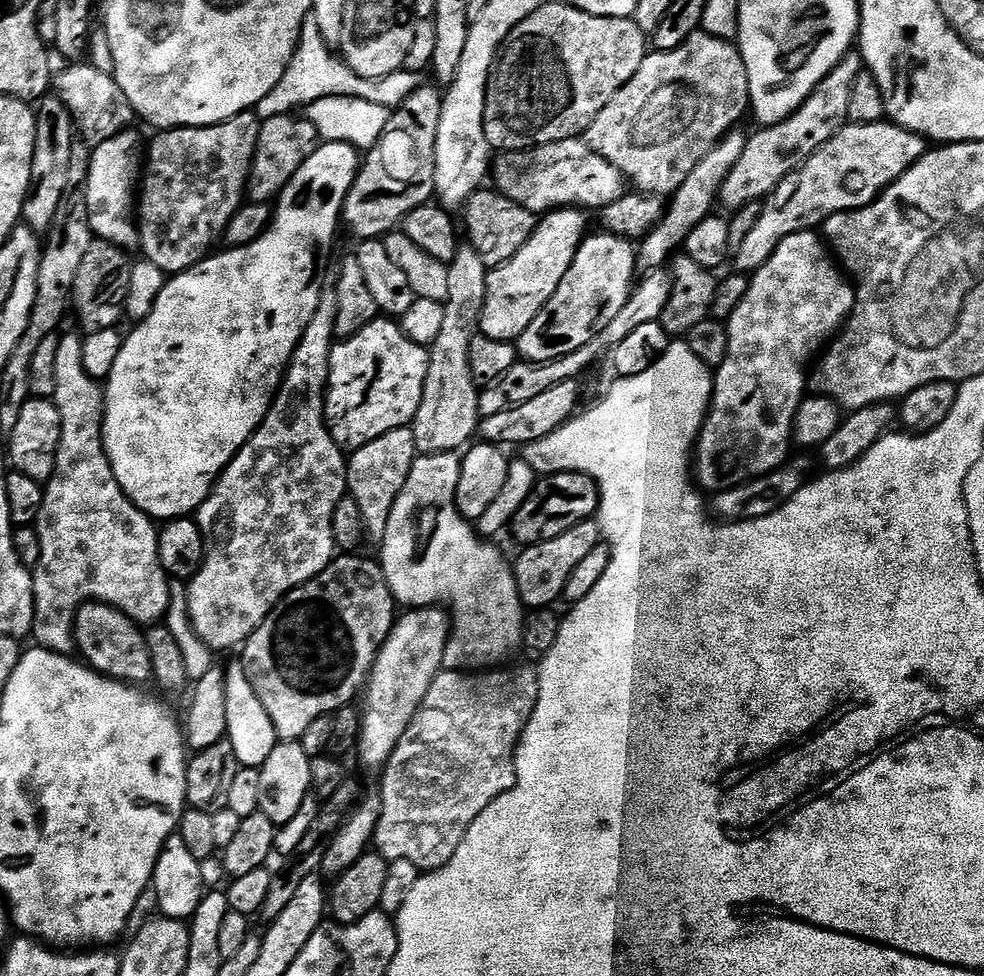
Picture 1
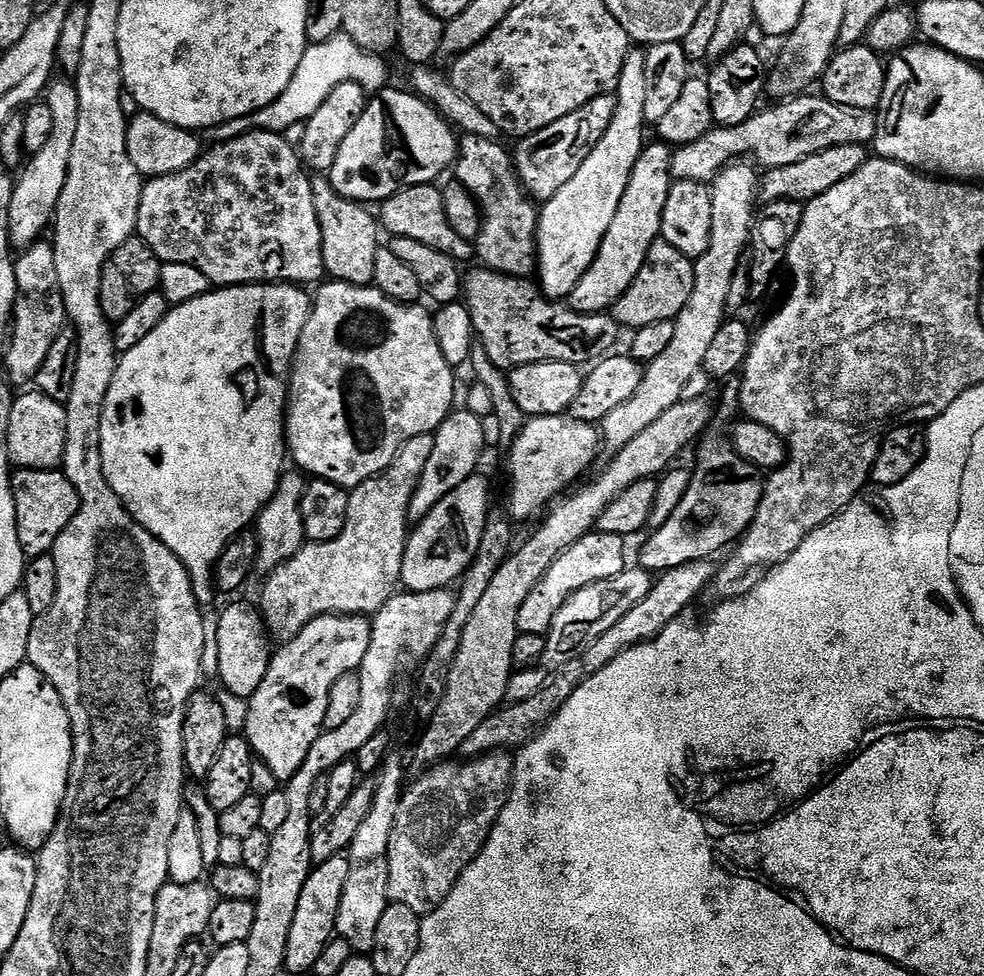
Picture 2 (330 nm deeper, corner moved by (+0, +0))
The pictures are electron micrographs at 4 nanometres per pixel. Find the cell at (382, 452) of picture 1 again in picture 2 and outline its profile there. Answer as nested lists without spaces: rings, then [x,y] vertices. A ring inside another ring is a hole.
[[[433,433],[418,434],[418,438],[412,438],[410,442],[406,442],[402,446],[402,450],[398,452],[394,458],[394,462],[385,472],[379,472],[374,478],[370,478],[366,482],[362,482],[358,487],[351,489],[348,497],[348,513],[346,514],[346,526],[342,530],[342,534],[338,534],[338,538],[334,538],[330,542],[322,542],[321,544],[309,543],[307,546],[300,548],[298,554],[294,558],[290,558],[282,566],[278,566],[274,571],[267,573],[264,589],[260,592],[260,602],[258,608],[263,615],[264,627],[267,634],[273,641],[287,642],[292,640],[301,630],[319,616],[366,616],[371,617],[379,612],[387,600],[391,600],[400,584],[400,571],[402,570],[402,558],[404,551],[408,545],[410,535],[410,521],[408,511],[410,504],[414,498],[414,492],[418,490],[418,484],[422,478],[422,472],[426,470],[426,464],[430,462],[430,454],[434,454],[434,442],[436,441]]]

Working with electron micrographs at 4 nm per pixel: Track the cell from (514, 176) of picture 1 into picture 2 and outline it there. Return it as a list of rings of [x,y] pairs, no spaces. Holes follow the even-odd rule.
[[[797,94],[785,99],[776,104],[777,108],[765,107],[759,114],[742,122],[742,126],[716,126],[698,142],[679,145],[672,153],[673,181],[685,180],[711,185],[723,168],[745,158],[751,158],[761,169],[767,170],[802,162],[802,158],[810,158],[810,154],[818,154],[818,150],[830,150],[830,146],[868,146],[875,141],[878,123],[875,111],[838,106],[820,94],[804,95]]]

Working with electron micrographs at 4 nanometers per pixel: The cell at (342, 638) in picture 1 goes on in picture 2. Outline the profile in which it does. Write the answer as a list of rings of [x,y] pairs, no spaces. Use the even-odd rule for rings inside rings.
[[[319,616],[311,620],[301,632],[292,640],[287,641],[283,645],[284,648],[280,653],[278,651],[271,657],[269,668],[266,670],[265,677],[262,678],[261,685],[258,686],[255,693],[247,697],[248,701],[248,717],[246,718],[246,726],[242,733],[248,745],[251,746],[255,759],[260,760],[266,767],[272,771],[272,776],[281,782],[287,782],[294,778],[294,774],[298,774],[298,770],[302,766],[302,762],[306,762],[306,754],[310,754],[310,746],[314,746],[314,742],[320,737],[321,732],[325,731],[324,723],[326,722],[326,710],[330,706],[330,690],[334,690],[334,682],[338,682],[338,678],[343,676],[351,676],[362,666],[362,658],[366,658],[366,650],[370,650],[370,634],[372,633],[372,621],[366,616]]]

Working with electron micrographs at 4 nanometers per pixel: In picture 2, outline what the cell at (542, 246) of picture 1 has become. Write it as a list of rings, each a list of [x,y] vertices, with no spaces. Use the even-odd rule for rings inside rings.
[[[632,50],[622,66],[620,85],[615,90],[616,109],[610,122],[610,130],[602,134],[602,142],[590,150],[590,158],[582,162],[578,174],[554,194],[539,209],[540,222],[536,231],[536,258],[538,261],[538,287],[545,297],[557,302],[567,301],[568,296],[578,286],[582,274],[590,270],[614,214],[618,214],[618,202],[626,194],[630,174],[646,147],[644,140],[646,101],[645,53]]]

